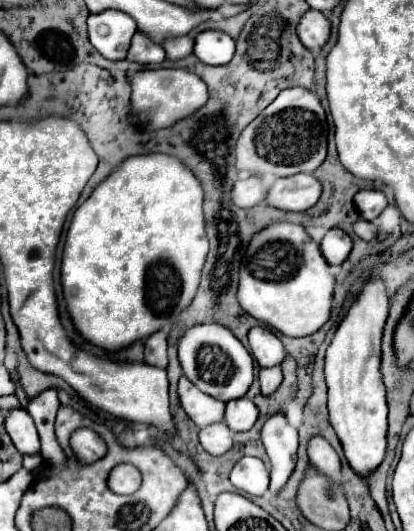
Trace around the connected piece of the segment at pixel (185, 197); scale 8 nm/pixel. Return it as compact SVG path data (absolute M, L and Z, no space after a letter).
M148 154L148 156L128 158L128 162L122 164L116 174L108 176L108 180L98 184L96 190L92 192L92 196L76 208L74 218L70 222L70 228L68 228L68 234L66 234L60 278L62 278L62 294L66 300L68 316L84 340L88 340L90 344L94 344L106 352L118 352L118 350L122 350L122 348L126 348L142 338L148 338L150 334L162 330L164 324L174 322L176 316L190 306L190 302L196 296L202 266L204 266L204 260L208 254L208 238L206 238L204 216L202 216L202 196L204 194L202 194L198 178L194 178L194 174L190 174L190 170L186 170L186 166L182 162L178 162L176 158L166 156L166 154Z

